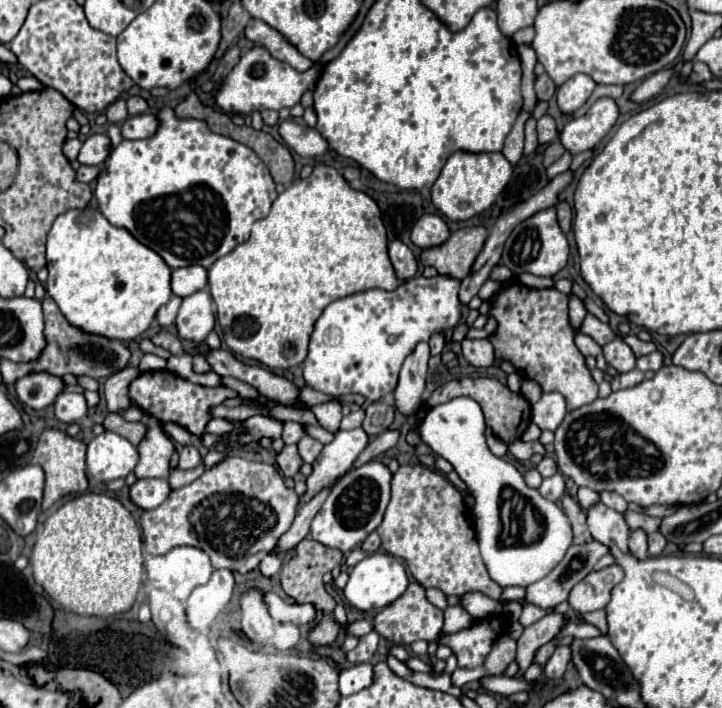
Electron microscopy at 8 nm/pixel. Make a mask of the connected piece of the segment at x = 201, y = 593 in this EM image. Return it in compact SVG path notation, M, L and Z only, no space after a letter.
M217 569L209 583L193 589L187 599L187 623L191 629L203 631L209 629L211 623L217 619L221 609L231 601L233 593L233 573L227 569Z

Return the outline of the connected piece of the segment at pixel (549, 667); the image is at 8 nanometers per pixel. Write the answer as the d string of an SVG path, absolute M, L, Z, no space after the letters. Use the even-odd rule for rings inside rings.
M557 647L551 659L543 667L543 675L547 679L561 679L569 663L569 647Z

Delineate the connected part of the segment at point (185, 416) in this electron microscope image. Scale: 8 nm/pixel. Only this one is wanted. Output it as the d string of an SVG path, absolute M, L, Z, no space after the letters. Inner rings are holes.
M163 369L163 371L145 371L139 373L131 385L129 385L129 397L131 401L147 415L159 419L161 423L179 423L181 427L185 427L189 433L197 435L201 439L203 447L213 447L215 443L229 443L227 435L211 435L205 431L207 423L211 421L211 409L215 405L221 405L225 399L233 399L237 397L237 393L229 387L215 387L215 389L207 389L201 385L195 385L191 381L185 381L181 377L177 377L175 373Z

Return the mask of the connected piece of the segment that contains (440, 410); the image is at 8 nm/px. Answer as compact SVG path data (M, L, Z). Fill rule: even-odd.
M457 397L451 399L449 403L443 403L439 407L433 407L425 421L421 423L421 439L423 443L427 443L437 455L445 457L455 471L459 473L459 477L467 483L469 493L475 497L475 507L471 509L473 521L475 521L475 531L477 531L477 541L479 541L479 549L481 549L481 557L487 565L489 577L499 583L501 587L511 587L511 585L519 585L519 587L527 587L539 579L543 579L547 573L551 573L559 561L565 557L565 551L571 545L571 525L567 515L563 513L563 509L545 499L537 489L529 489L521 477L521 473L507 461L495 457L485 443L485 421L483 421L483 411L477 405L477 401L469 399L469 397ZM505 487L513 489L513 501L507 507L507 521L501 521L501 493Z

